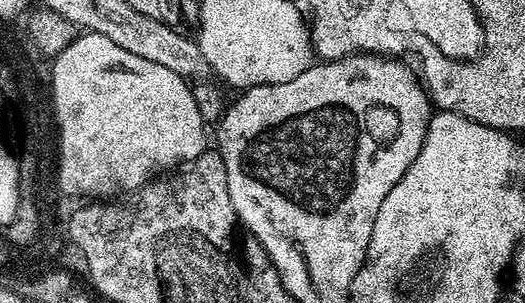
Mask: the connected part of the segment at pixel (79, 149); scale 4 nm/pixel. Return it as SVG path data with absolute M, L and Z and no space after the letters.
M85 31L78 34L71 45L63 53L59 53L51 63L57 75L57 112L59 112L59 129L65 130L65 171L59 172L59 185L67 188L67 193L79 193L81 191L101 191L106 189L112 193L134 191L137 187L149 182L150 179L160 176L162 173L172 172L182 165L191 162L207 150L205 143L205 131L207 125L203 117L199 117L199 109L195 105L192 86L186 78L179 73L173 73L162 65L155 65L146 58L135 56L134 53L121 49L108 37L103 37L97 32Z

